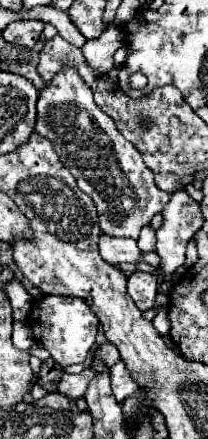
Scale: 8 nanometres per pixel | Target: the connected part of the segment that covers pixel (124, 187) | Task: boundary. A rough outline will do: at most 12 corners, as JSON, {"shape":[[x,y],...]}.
{"shape":[[74,68],[40,90],[54,144],[104,234],[138,240],[168,204]]}

